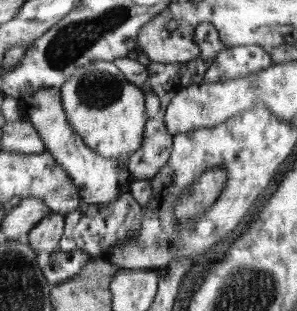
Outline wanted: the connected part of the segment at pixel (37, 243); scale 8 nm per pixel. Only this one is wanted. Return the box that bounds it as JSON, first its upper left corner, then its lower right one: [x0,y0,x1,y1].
[24,212,65,253]

